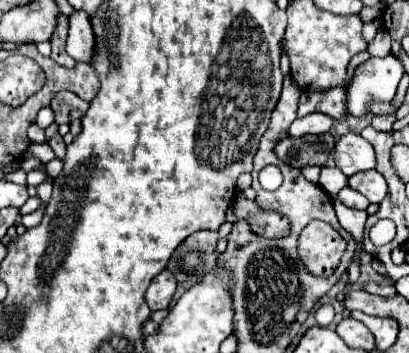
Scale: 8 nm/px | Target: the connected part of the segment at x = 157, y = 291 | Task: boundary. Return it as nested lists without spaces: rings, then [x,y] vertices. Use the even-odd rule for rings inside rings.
[[[163,270],[161,274],[157,274],[149,288],[147,288],[147,304],[151,310],[165,310],[169,308],[169,302],[175,294],[175,288],[177,288],[177,282],[175,282],[175,276],[169,272],[169,270]]]

